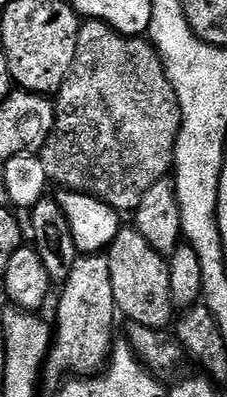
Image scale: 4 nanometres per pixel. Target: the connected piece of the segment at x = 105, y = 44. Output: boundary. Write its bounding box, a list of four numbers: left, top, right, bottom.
[39,20,181,212]

